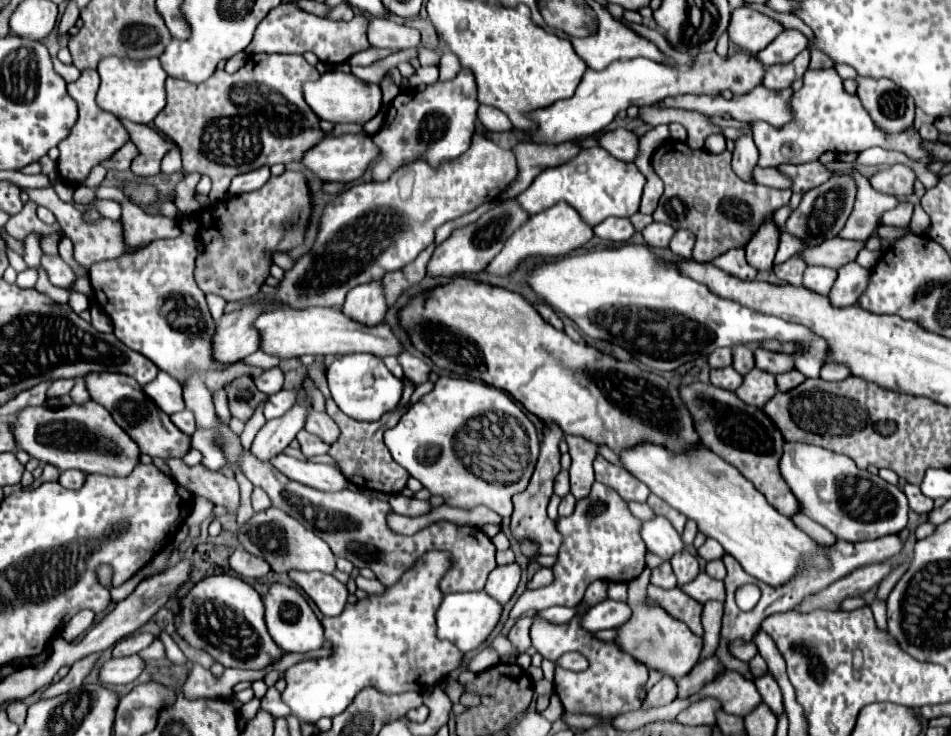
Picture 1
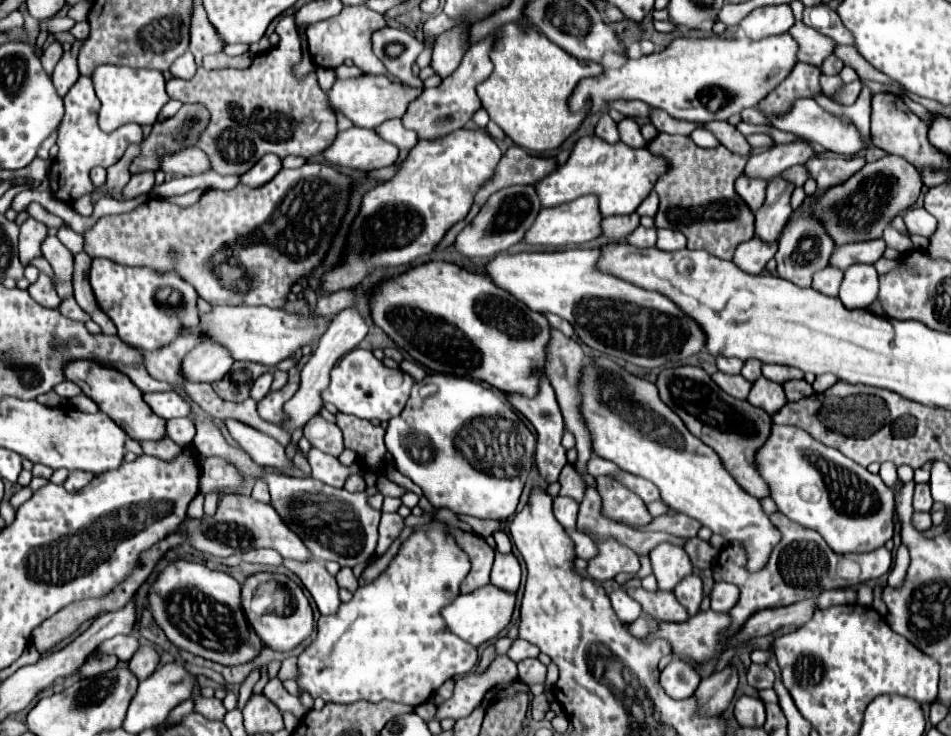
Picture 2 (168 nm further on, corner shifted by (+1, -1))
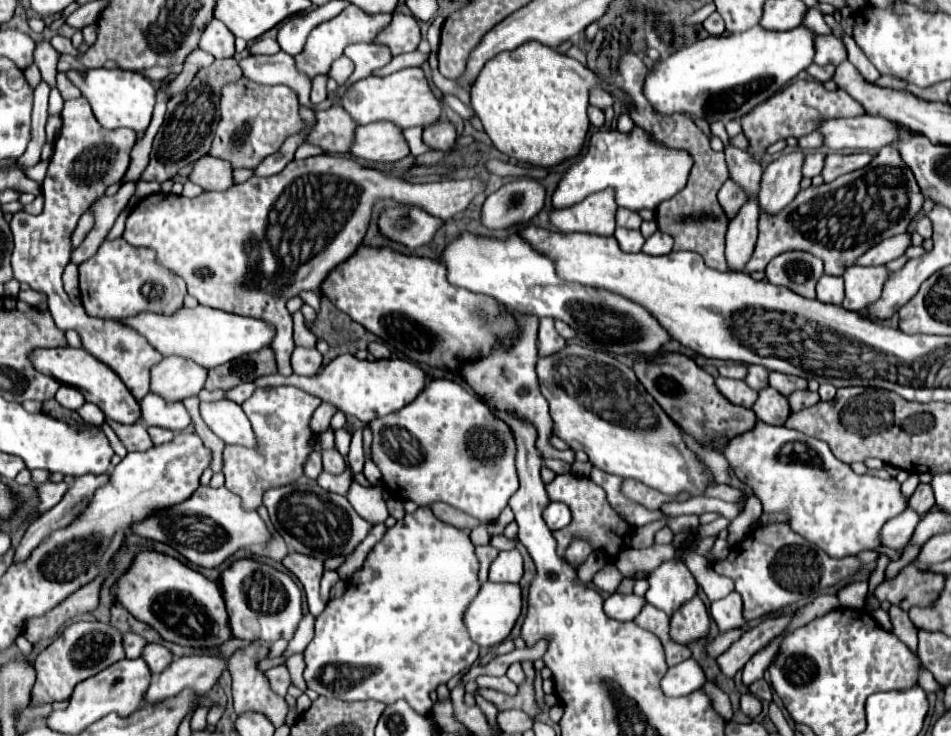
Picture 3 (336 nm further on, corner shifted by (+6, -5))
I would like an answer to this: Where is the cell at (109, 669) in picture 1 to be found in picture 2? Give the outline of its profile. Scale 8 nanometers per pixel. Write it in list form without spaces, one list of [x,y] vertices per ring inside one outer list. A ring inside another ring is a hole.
[[[143,645],[139,647],[139,651],[133,655],[133,659],[129,661],[129,669],[137,675],[137,679],[147,679],[159,665],[159,653],[155,651],[155,647],[151,645]]]

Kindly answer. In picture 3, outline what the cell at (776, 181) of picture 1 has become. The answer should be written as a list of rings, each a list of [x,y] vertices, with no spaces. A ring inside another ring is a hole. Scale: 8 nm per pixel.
[[[820,151],[806,153],[804,165],[802,165],[802,177],[816,177],[816,175],[820,175],[822,163],[824,163],[824,153],[820,153]]]

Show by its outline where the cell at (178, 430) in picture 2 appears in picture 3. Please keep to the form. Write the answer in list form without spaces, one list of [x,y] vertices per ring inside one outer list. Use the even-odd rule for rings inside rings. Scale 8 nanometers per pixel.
[[[148,427],[148,433],[150,433],[150,439],[154,441],[154,445],[168,443],[174,437],[174,433],[170,429],[162,429],[162,427]]]

